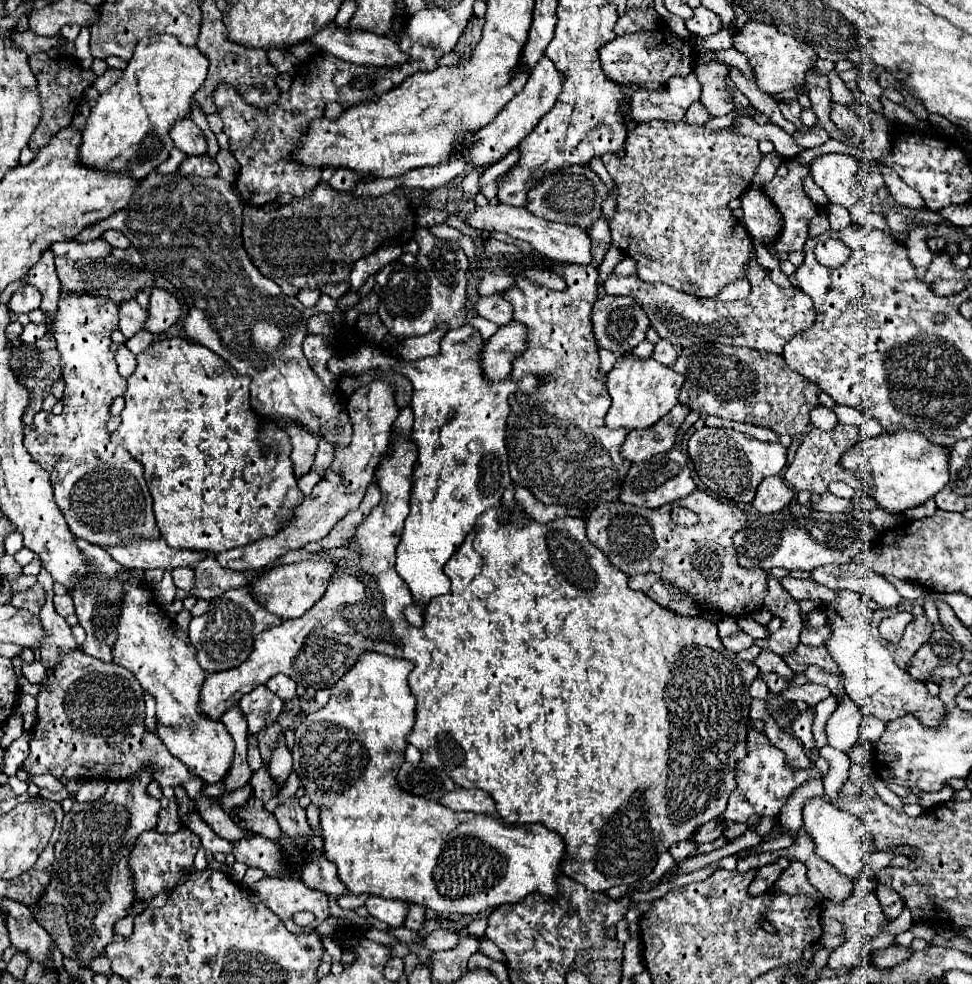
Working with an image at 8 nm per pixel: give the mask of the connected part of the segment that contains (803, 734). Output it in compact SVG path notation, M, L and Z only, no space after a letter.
M811 706L803 712L799 712L797 718L793 720L793 734L807 750L815 748L815 740L813 740L813 732L811 732L813 720L815 720L815 708L811 708Z

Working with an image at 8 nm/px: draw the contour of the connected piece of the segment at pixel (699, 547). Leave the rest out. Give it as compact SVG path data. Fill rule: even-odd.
M695 490L693 494L657 510L623 502L597 506L587 518L587 538L627 576L655 572L665 584L683 590L703 608L729 616L749 616L763 608L767 596L767 574L761 568L741 568L737 564L737 552L731 538L745 526L745 522L747 516L735 502ZM675 506L685 506L697 512L699 524L693 528L675 526L669 516Z

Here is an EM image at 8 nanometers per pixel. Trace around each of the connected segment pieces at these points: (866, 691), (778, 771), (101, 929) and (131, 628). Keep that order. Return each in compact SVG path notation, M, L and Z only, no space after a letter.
M837 590L835 594L837 598L823 608L827 626L831 628L831 638L825 642L825 648L841 670L847 696L865 716L871 714L883 722L891 722L893 718L901 718L905 712L911 712L917 714L921 722L927 722L927 726L937 726L943 718L943 702L939 698L931 698L921 680L913 680L905 674L905 670L897 668L889 650L871 636L873 612L861 602L859 594L849 590Z
M749 728L747 732L747 756L741 758L735 766L735 790L729 796L727 810L723 812L723 820L733 822L747 822L747 818L759 814L759 816L771 816L775 818L779 810L785 806L787 798L803 786L811 778L823 778L823 772L819 768L807 768L807 770L787 770L785 768L785 754L775 748L763 730Z
M151 772L137 774L133 780L135 784L127 784L127 780L121 780L119 784L111 782L109 790L101 800L101 806L97 806L97 802L89 802L89 804L75 802L71 812L67 812L63 818L61 836L55 844L55 864L53 864L55 878L43 896L47 902L57 902L65 906L69 928L73 930L79 966L87 966L89 958L105 950L105 946L113 938L113 924L119 918L127 916L127 908L133 904L133 886L129 886L129 870L125 870L129 856L129 850L125 848L133 846L137 834L157 826L157 814L161 806L155 798L149 798L145 794L147 784L151 782Z
M127 586L125 590L113 662L131 670L143 690L155 696L157 734L169 752L203 782L219 782L231 766L235 744L223 722L209 720L199 712L199 692L205 682L205 670L197 662L197 650L189 642L189 636L155 604L149 586Z

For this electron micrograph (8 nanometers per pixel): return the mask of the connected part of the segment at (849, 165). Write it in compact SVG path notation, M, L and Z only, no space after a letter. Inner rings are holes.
M823 154L811 162L811 176L823 188L831 204L851 208L859 200L875 196L875 188L857 182L859 162L849 154Z

